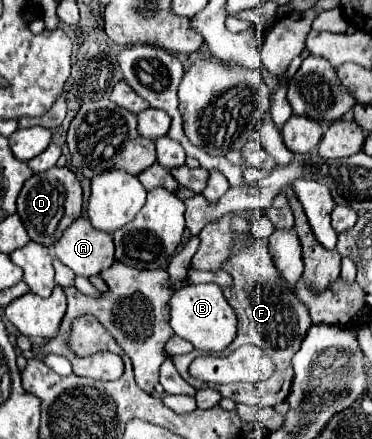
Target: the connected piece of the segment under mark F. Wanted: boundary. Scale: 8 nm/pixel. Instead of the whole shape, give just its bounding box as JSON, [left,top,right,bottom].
[221,236,313,406]

